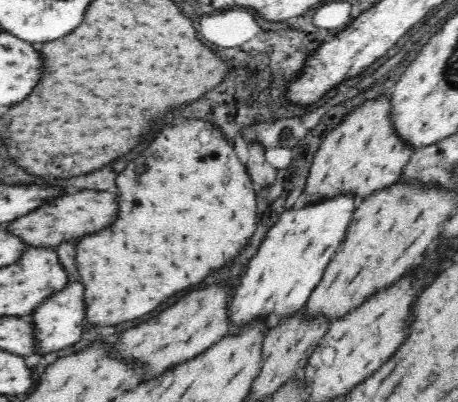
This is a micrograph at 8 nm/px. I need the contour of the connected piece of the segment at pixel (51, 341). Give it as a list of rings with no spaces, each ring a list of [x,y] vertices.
[[[80,282],[68,284],[62,292],[50,296],[44,300],[30,316],[34,324],[34,340],[36,340],[36,350],[40,354],[50,354],[58,352],[70,344],[76,344],[82,336],[82,324],[86,318],[86,306],[84,306],[84,286]]]

